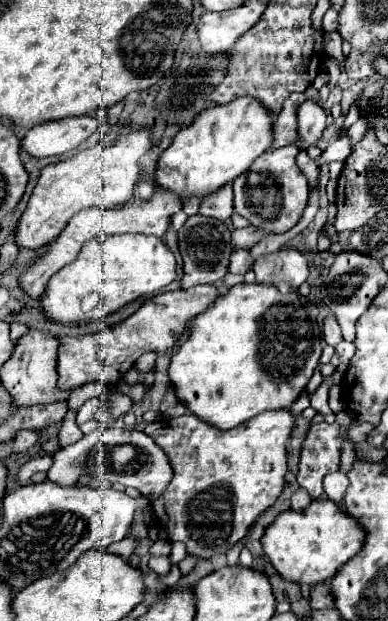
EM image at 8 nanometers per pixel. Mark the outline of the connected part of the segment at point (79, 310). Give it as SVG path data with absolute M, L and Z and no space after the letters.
M110 235L110 237L96 237L88 241L78 259L70 265L62 267L50 281L48 289L42 295L42 309L48 319L60 323L76 323L76 321L98 321L104 319L108 313L118 311L126 303L142 297L142 295L156 295L160 289L168 287L176 279L176 259L168 245L154 235Z

